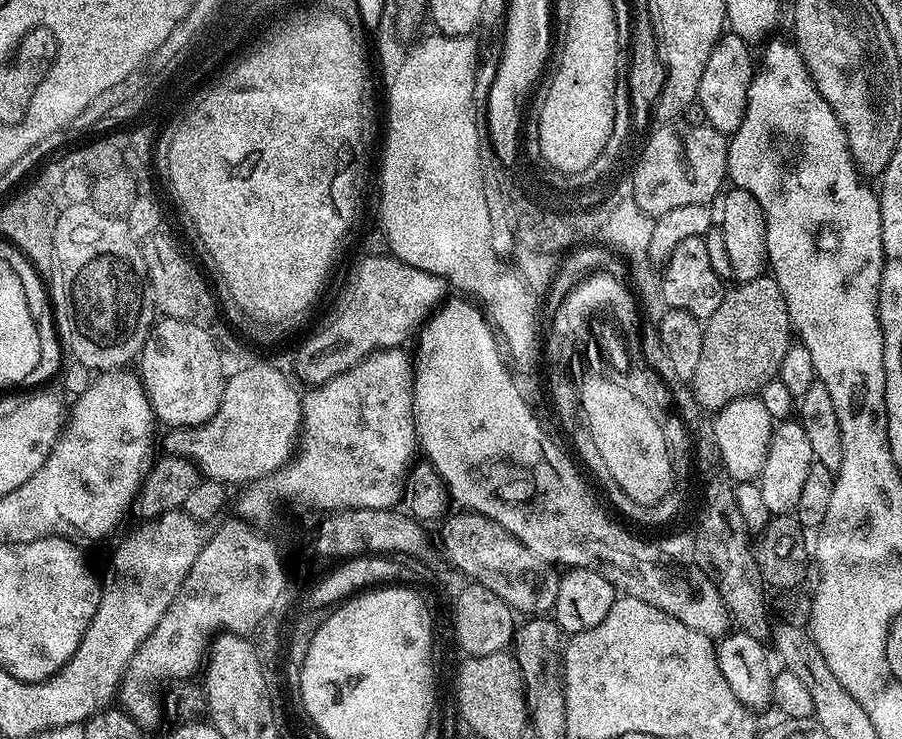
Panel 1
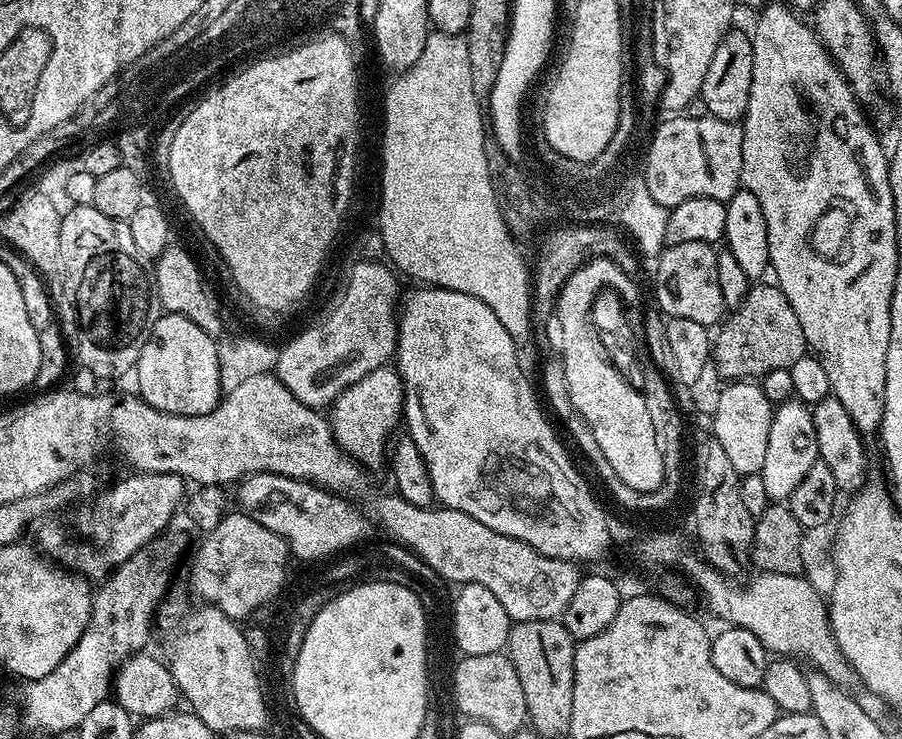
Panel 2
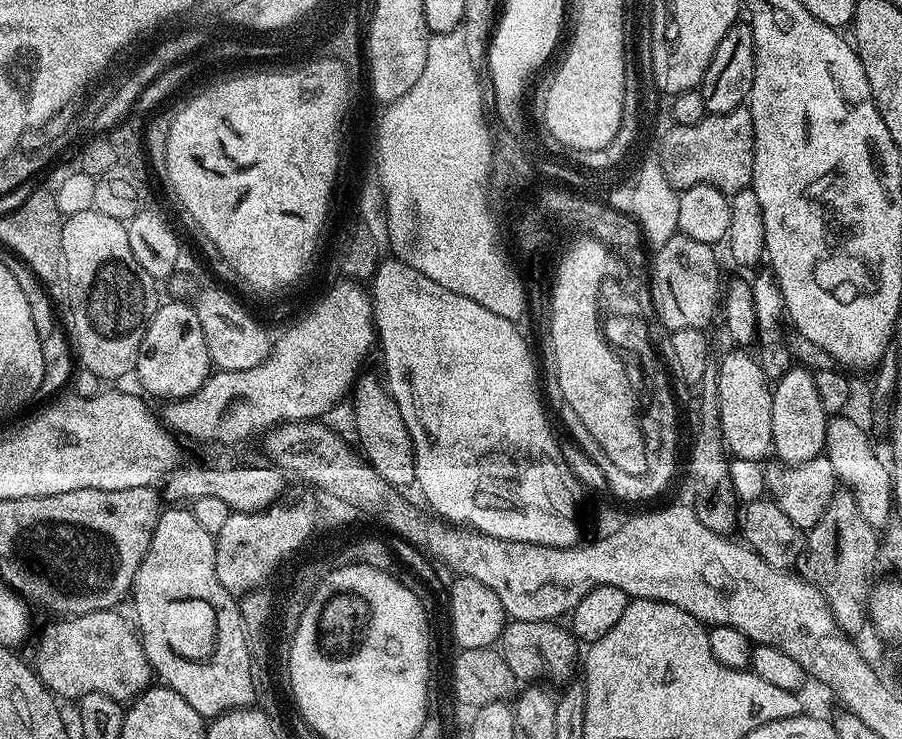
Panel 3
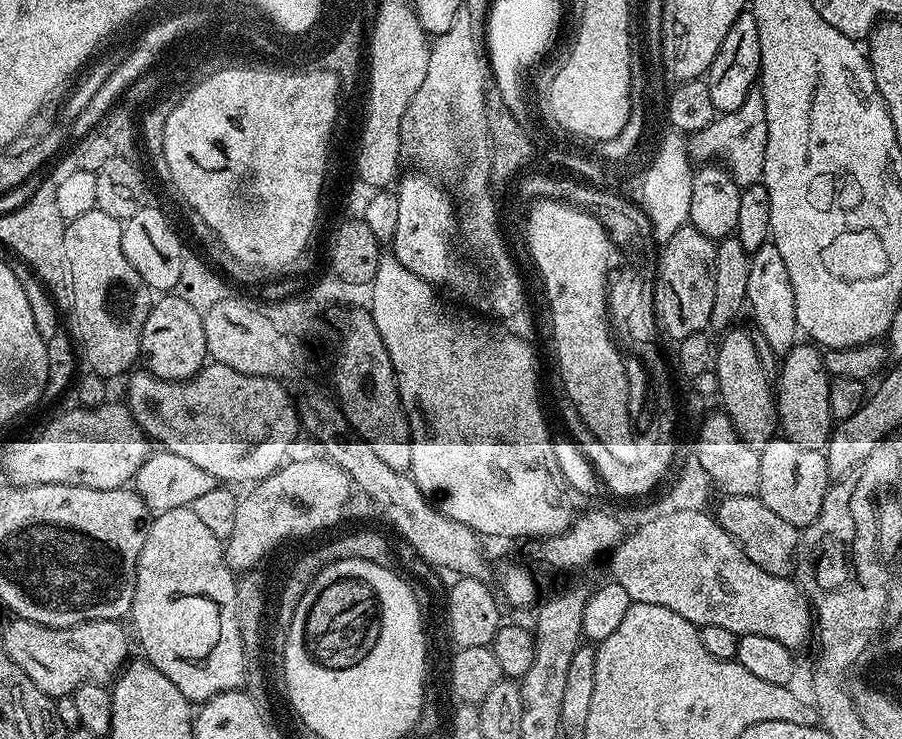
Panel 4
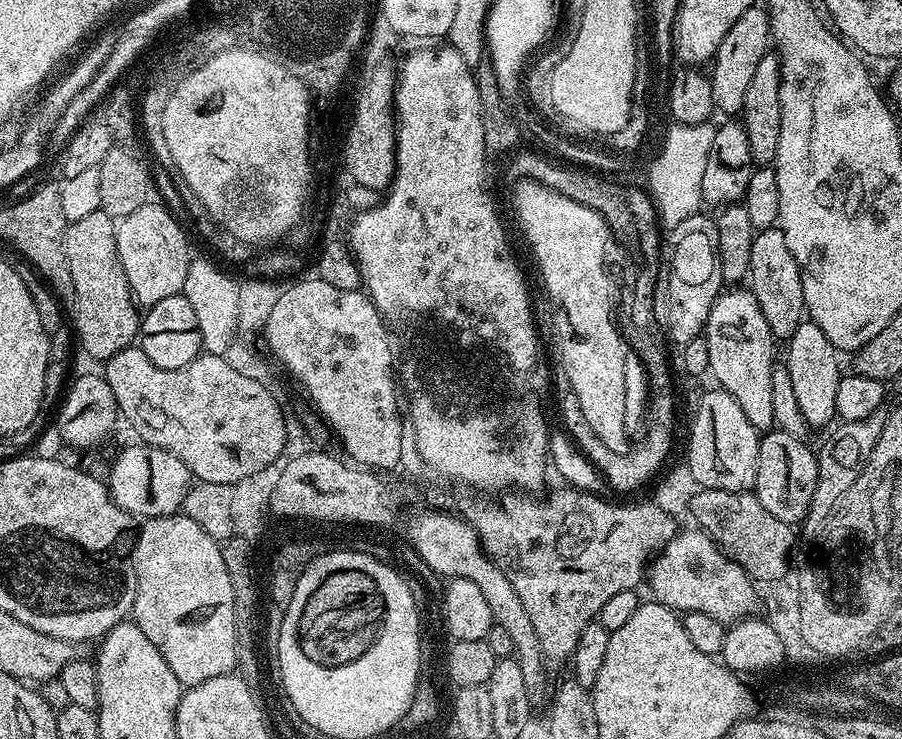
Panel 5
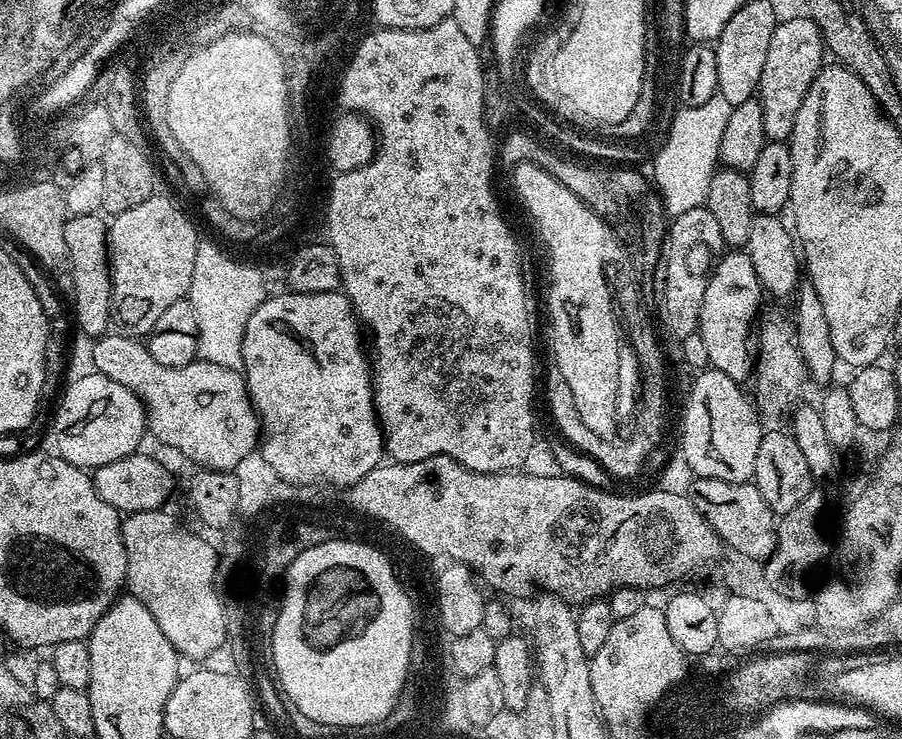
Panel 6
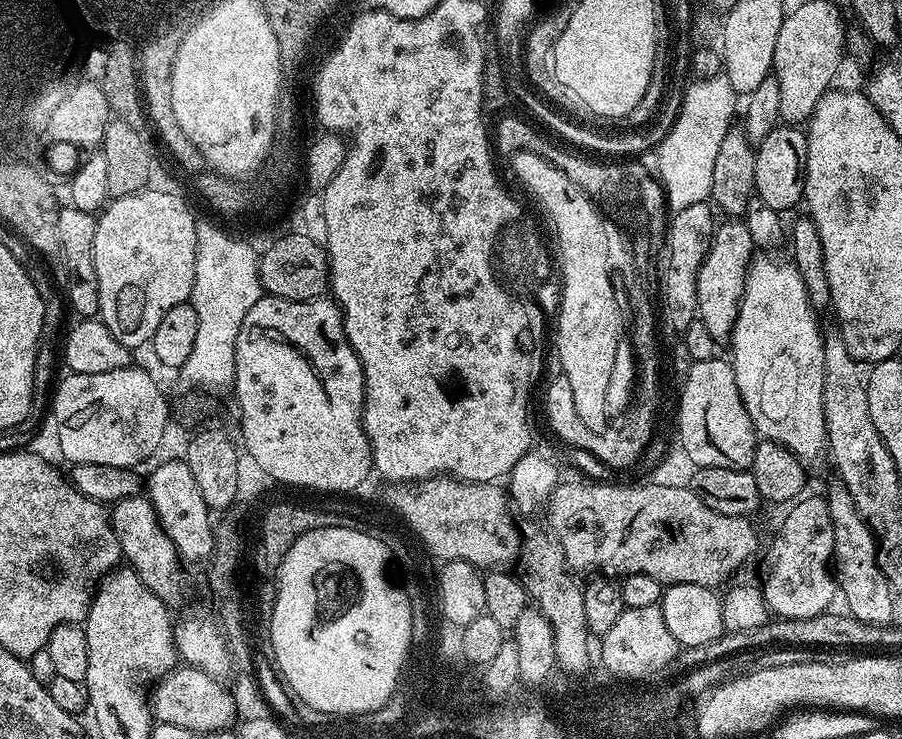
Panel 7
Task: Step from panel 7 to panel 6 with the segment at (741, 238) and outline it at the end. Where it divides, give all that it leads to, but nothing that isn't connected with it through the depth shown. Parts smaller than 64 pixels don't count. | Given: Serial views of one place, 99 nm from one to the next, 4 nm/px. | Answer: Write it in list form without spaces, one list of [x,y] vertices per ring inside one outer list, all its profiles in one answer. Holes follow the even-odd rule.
[[[725,251],[717,259],[712,274],[708,277],[698,331],[702,342],[706,342],[709,365],[737,382],[744,382],[754,372],[754,352],[751,347],[748,349],[748,339],[751,336],[753,339],[754,336],[760,296],[762,297],[760,279],[758,274],[754,274],[754,262],[750,262],[747,251]]]

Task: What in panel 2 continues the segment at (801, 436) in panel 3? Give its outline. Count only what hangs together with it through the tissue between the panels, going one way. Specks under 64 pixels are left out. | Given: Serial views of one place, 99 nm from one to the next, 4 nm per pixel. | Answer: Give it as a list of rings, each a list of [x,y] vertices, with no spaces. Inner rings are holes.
[[[795,398],[775,405],[770,422],[770,443],[766,445],[766,462],[762,462],[762,470],[758,473],[766,486],[769,501],[787,501],[788,496],[794,494],[798,482],[802,482],[810,466],[814,466],[819,458],[811,407]]]

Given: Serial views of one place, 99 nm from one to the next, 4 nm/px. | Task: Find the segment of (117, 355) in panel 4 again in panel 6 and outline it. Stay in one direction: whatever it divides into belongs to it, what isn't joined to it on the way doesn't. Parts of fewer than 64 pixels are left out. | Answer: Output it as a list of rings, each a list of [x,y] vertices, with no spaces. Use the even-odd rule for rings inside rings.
[[[69,215],[66,222],[66,250],[68,258],[67,267],[72,267],[72,296],[76,299],[76,320],[80,328],[91,338],[99,338],[109,331],[108,323],[113,323],[114,309],[112,306],[112,274],[108,270],[108,230],[109,225],[104,224],[105,217],[73,216]]]

